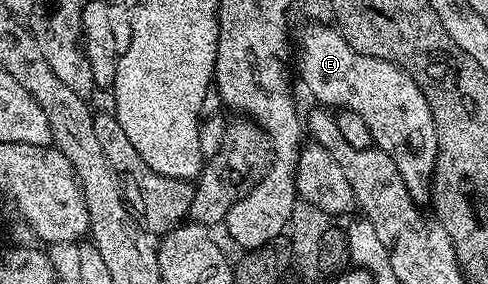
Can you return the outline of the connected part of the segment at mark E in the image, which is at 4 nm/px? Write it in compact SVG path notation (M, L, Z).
M311 22L306 26L299 40L303 47L299 56L299 76L312 98L331 110L348 108L353 114L361 114L369 125L372 145L393 158L393 166L397 166L397 174L401 174L415 203L426 205L425 202L432 199L437 126L421 86L417 86L415 79L399 64L355 52L338 27L327 22Z

